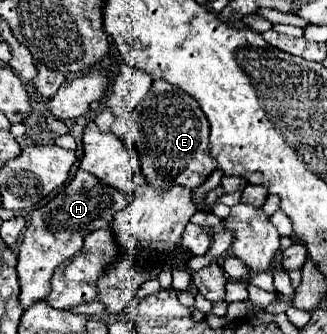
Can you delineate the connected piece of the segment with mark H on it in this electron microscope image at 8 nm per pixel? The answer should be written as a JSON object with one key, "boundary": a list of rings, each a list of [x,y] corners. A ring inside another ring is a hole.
{"boundary":[[[78,170],[74,180],[58,196],[54,196],[48,204],[32,210],[30,224],[24,230],[16,266],[20,278],[18,300],[24,310],[50,294],[50,278],[54,274],[54,268],[66,258],[78,254],[84,236],[94,230],[108,228],[114,220],[114,214],[120,212],[128,202],[130,196],[122,194],[120,190],[110,190],[110,186],[102,186],[102,182],[98,182],[98,178],[94,178],[92,174],[84,174],[82,170]]]}

